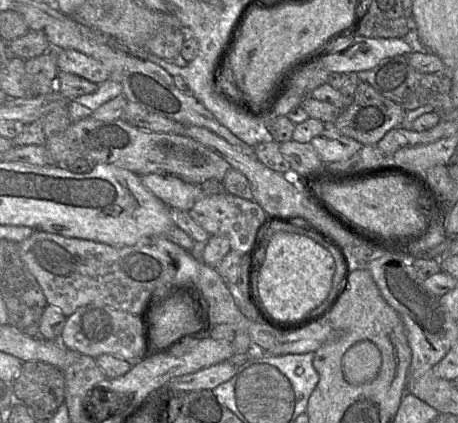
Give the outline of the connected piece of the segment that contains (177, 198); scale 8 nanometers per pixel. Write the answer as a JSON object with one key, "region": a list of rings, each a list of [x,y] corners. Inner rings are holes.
{"region":[[[167,173],[140,176],[142,184],[171,209],[189,212],[203,197],[200,185]]]}

